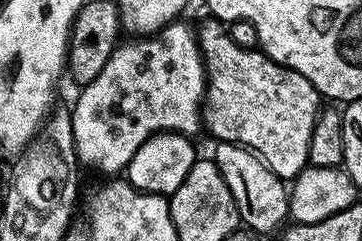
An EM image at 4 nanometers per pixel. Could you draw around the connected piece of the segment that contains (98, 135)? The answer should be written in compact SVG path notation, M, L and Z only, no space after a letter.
M177 20L156 31L155 34L137 37L117 45L116 51L106 60L106 68L79 91L76 107L71 107L73 138L79 165L93 166L100 176L116 176L127 167L128 161L155 134L186 134L196 136L202 130L202 107L208 89L208 76L204 58L200 55L198 34Z

